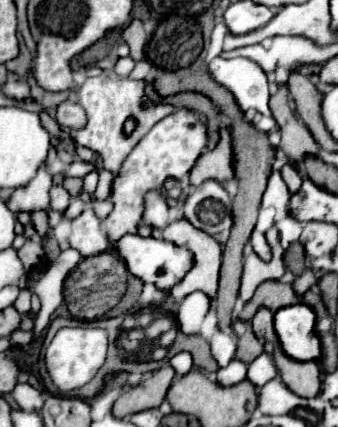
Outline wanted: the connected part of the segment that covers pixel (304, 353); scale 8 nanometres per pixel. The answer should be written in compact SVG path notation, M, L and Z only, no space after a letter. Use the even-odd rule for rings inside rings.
M292 304L274 314L274 330L282 350L294 360L318 360L320 336L314 330L316 316L306 304Z

